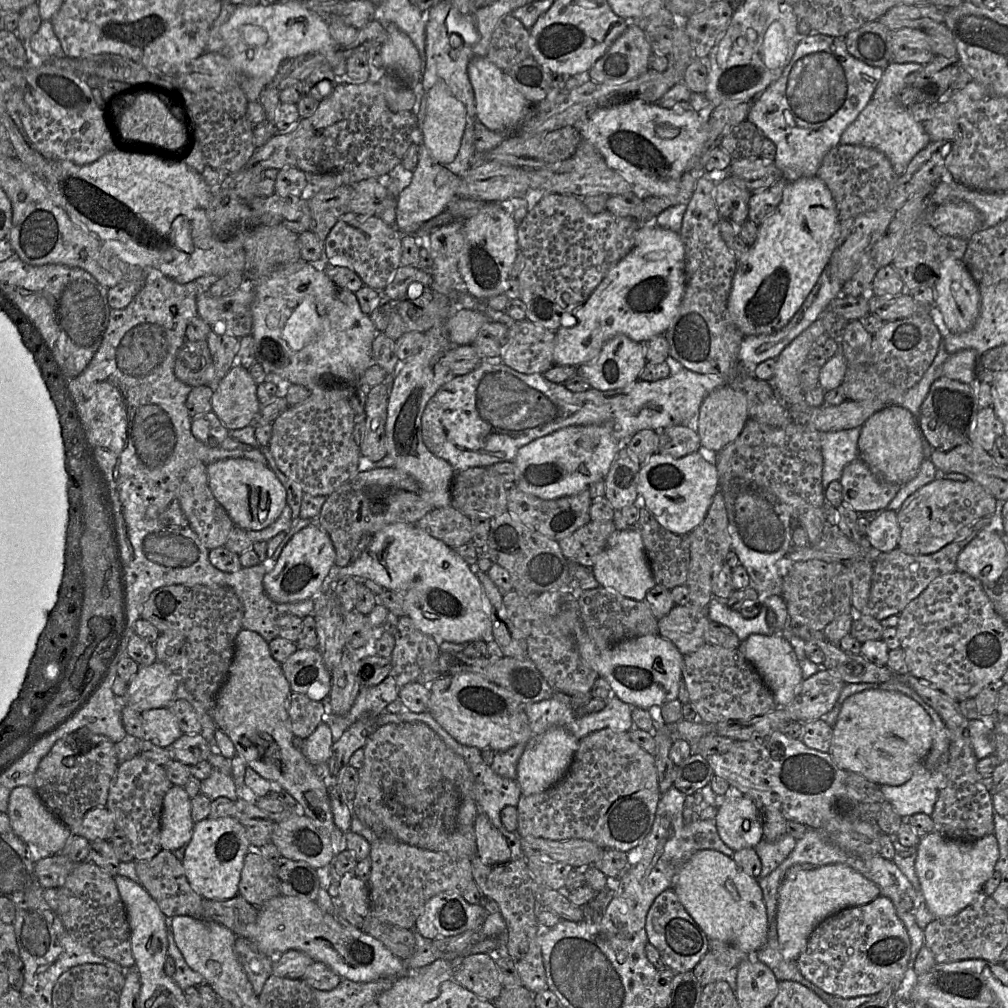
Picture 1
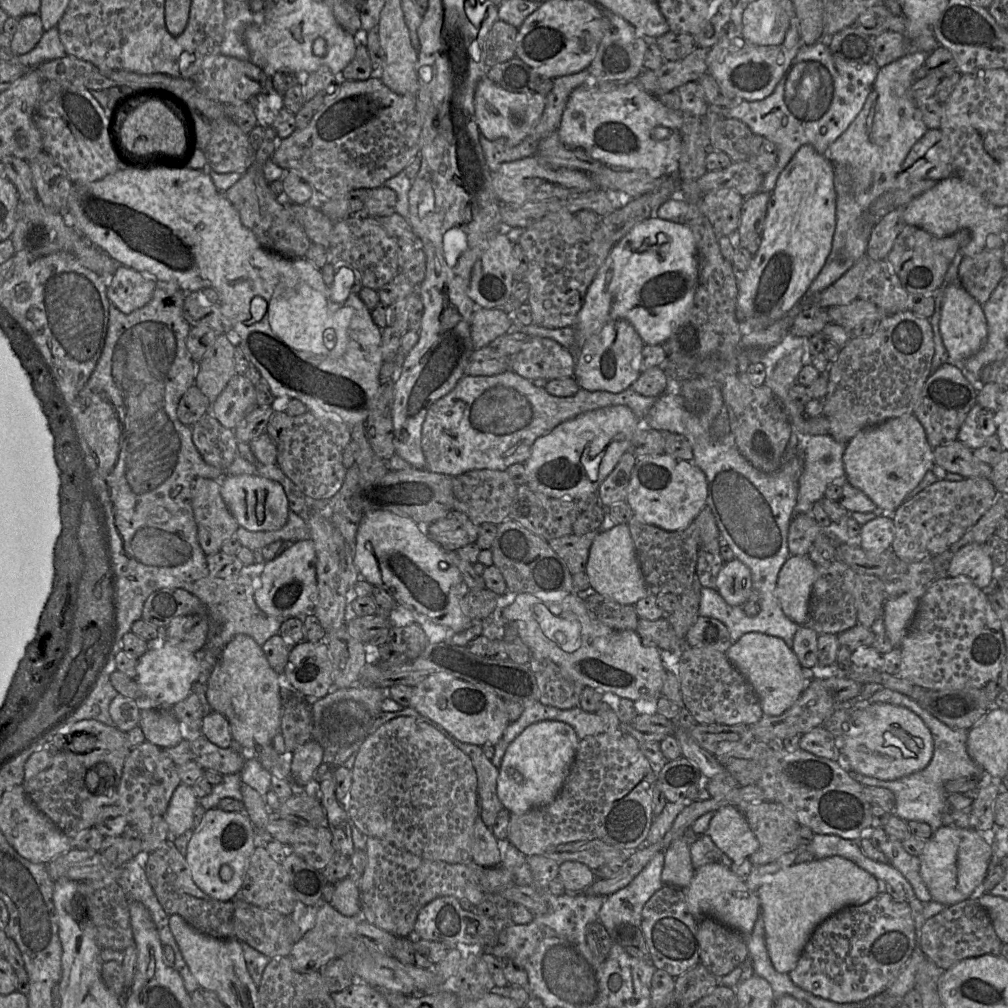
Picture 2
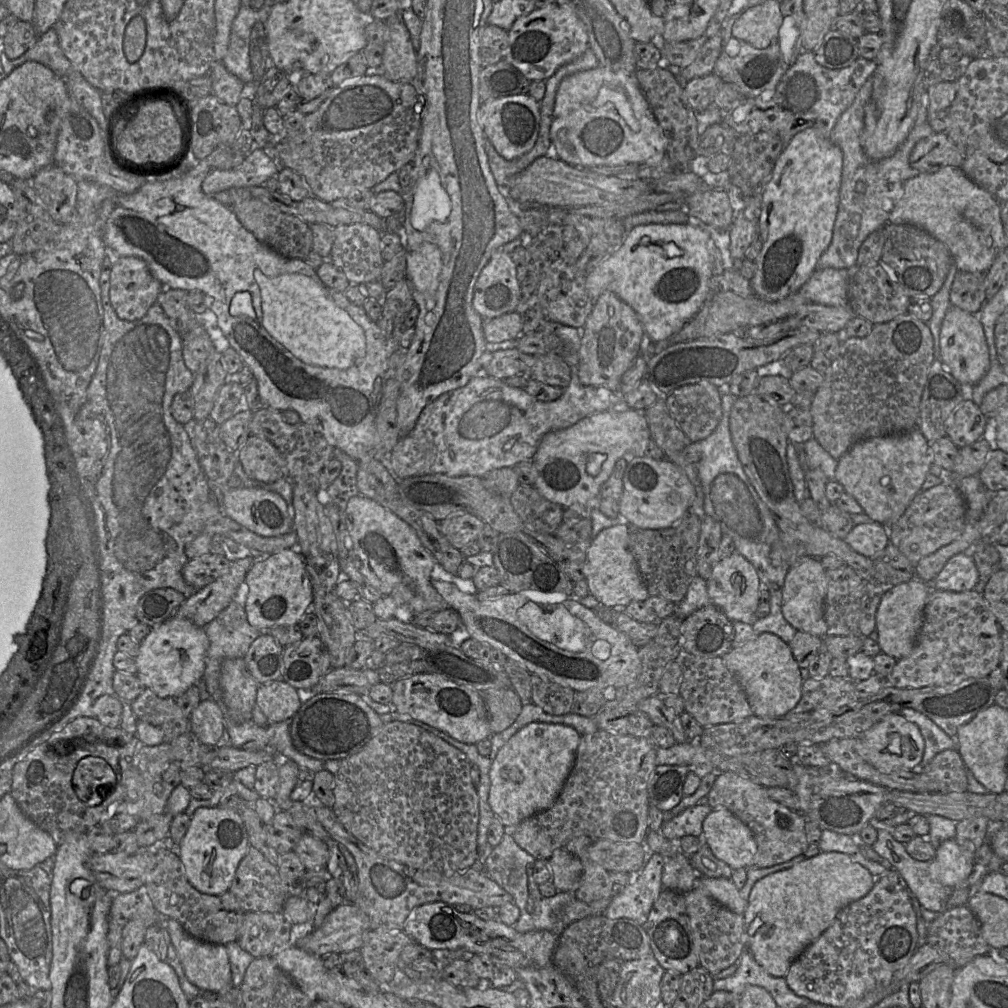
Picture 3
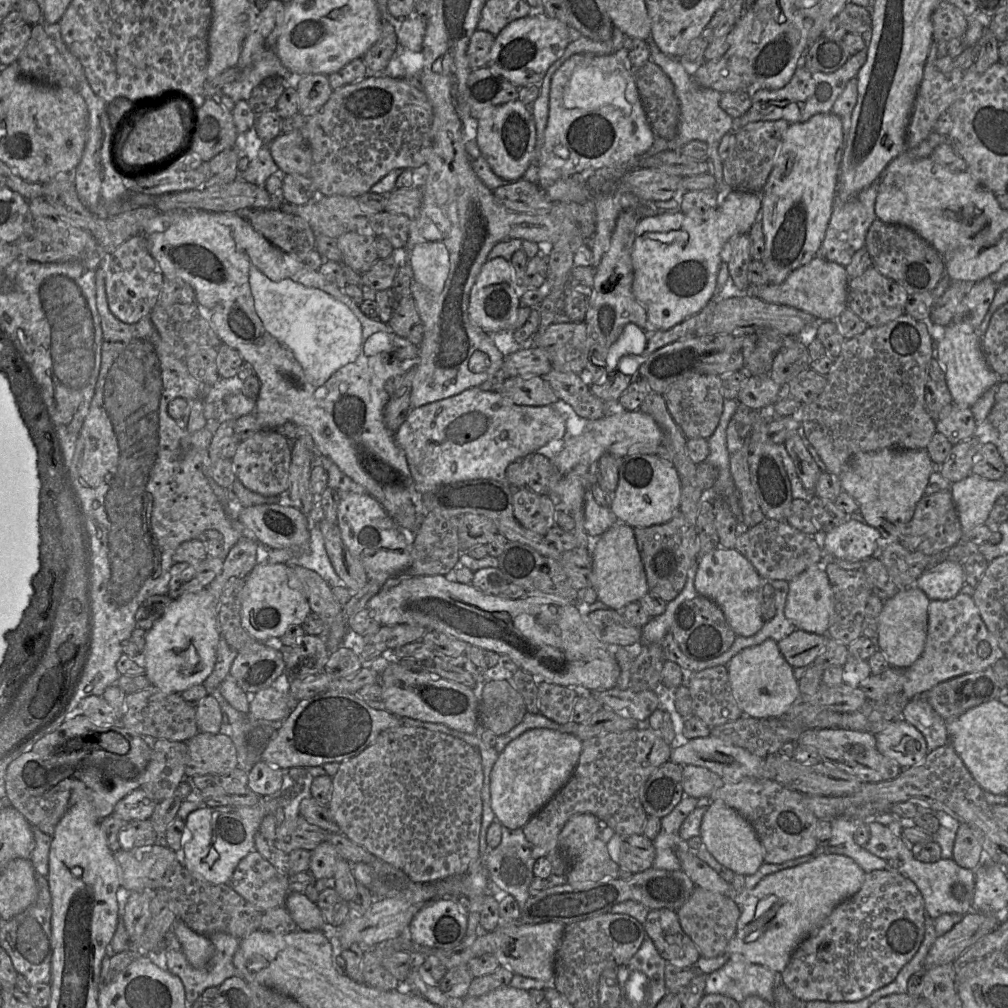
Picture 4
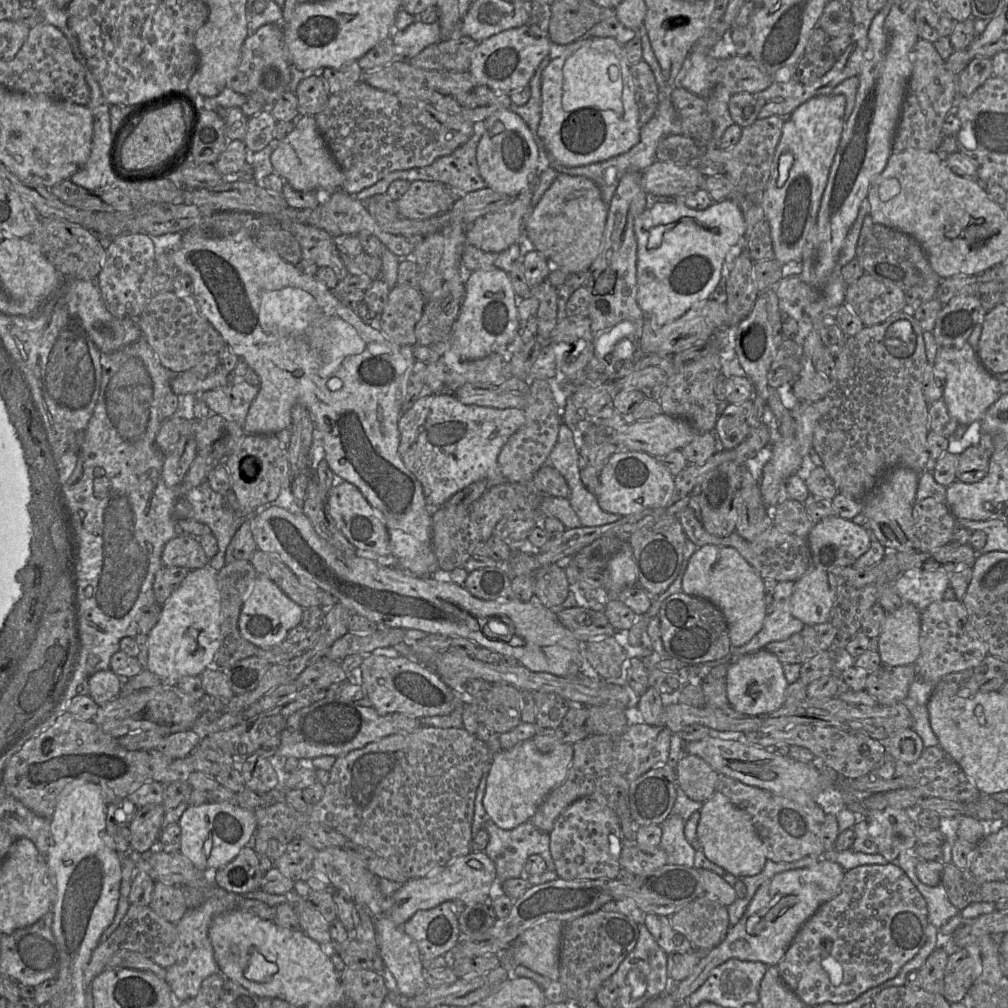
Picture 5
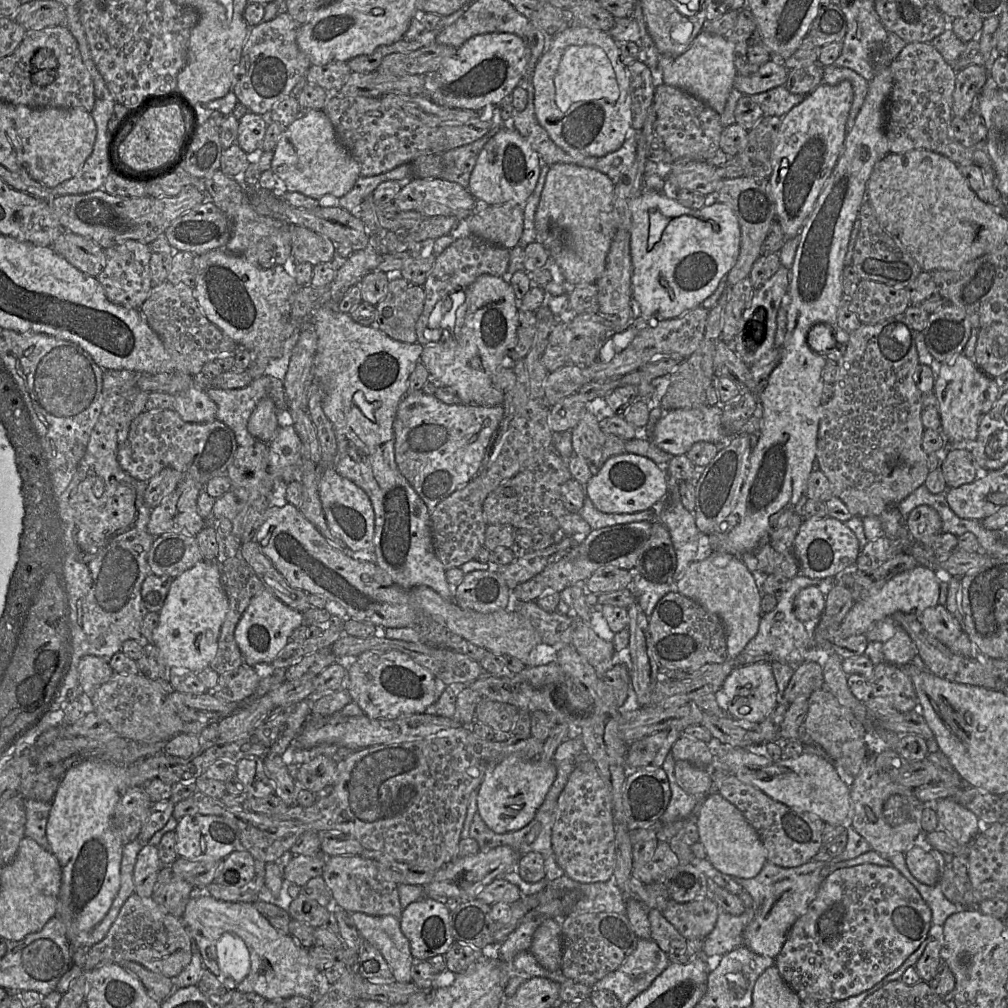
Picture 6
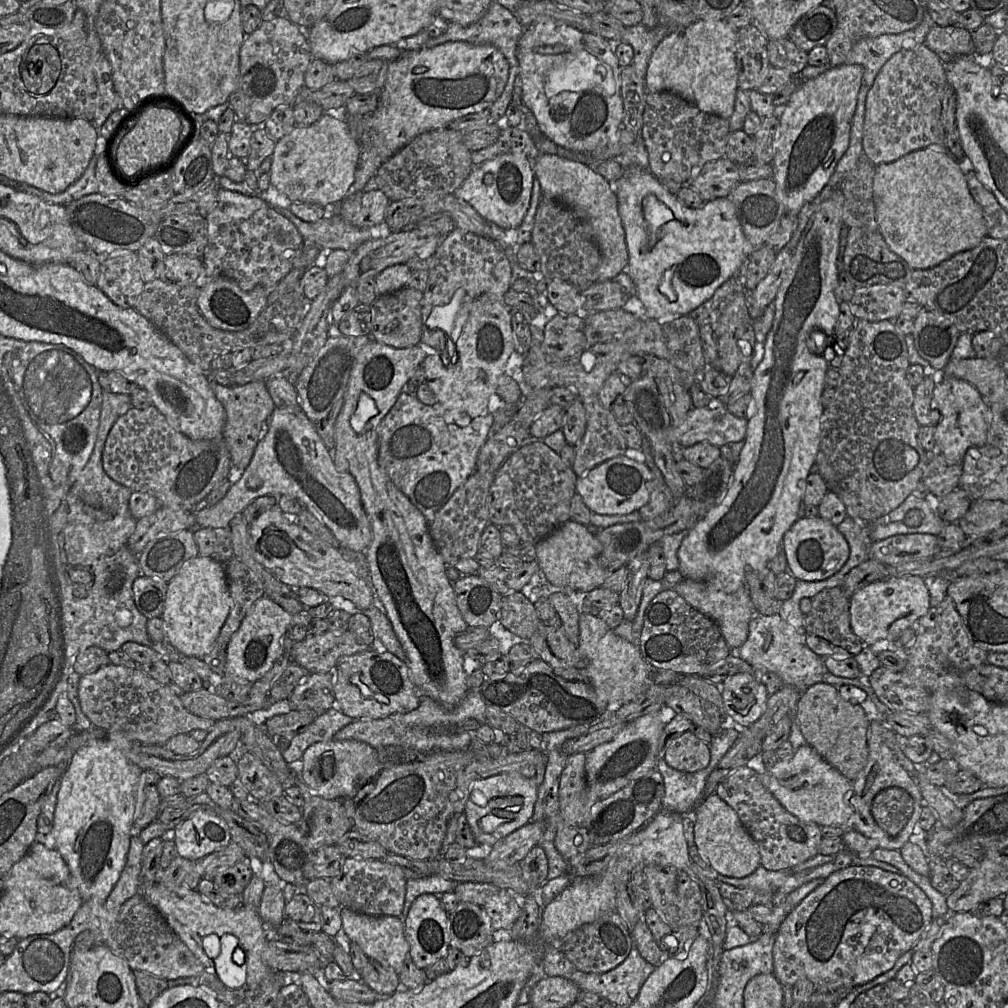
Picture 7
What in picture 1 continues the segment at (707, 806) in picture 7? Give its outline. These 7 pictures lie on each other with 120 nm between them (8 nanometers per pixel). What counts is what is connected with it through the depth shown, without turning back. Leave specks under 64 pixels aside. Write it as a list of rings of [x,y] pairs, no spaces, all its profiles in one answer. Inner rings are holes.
[[[729,790],[715,807],[718,834],[732,850],[754,848],[763,839],[762,807],[752,798]]]

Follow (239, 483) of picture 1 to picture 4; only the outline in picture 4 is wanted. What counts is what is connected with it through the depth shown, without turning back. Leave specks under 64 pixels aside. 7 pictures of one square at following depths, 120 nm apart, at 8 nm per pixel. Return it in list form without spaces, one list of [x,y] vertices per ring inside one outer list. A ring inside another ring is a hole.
[[[260,504],[240,507],[238,519],[247,529],[247,533],[268,549],[283,549],[292,552],[302,552],[308,549],[309,521],[306,515],[293,506]]]

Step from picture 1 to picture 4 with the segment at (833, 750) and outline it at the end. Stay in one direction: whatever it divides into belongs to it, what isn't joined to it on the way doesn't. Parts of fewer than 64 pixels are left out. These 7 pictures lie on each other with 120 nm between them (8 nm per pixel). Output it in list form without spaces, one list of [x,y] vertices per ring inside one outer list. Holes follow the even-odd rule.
[[[903,718],[893,721],[875,736],[877,750],[887,758],[897,762],[902,769],[917,766],[927,755],[927,743],[923,734]]]

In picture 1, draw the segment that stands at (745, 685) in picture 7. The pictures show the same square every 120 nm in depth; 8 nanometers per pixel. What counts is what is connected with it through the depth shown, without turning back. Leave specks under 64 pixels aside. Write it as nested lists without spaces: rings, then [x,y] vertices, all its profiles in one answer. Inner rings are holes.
[[[751,634],[738,647],[746,660],[757,670],[773,693],[777,707],[789,704],[803,681],[800,661],[790,643],[782,636]]]

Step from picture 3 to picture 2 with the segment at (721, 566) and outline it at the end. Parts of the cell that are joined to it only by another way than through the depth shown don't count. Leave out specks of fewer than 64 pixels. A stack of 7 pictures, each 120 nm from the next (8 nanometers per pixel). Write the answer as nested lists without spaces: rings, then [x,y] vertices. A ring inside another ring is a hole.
[[[737,558],[724,563],[717,576],[716,590],[729,605],[744,605],[752,592],[750,569]]]

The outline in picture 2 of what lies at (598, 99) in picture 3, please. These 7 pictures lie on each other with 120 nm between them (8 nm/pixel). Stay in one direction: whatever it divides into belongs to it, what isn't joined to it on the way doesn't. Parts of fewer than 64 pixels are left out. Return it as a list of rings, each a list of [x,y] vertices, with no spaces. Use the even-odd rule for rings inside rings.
[[[635,81],[592,83],[588,82],[574,89],[563,110],[557,129],[560,140],[570,148],[580,148],[590,157],[605,166],[615,169],[644,171],[653,178],[677,175],[681,153],[681,137],[667,107],[657,98],[647,93]],[[655,126],[671,127],[672,134],[664,140],[652,136]]]

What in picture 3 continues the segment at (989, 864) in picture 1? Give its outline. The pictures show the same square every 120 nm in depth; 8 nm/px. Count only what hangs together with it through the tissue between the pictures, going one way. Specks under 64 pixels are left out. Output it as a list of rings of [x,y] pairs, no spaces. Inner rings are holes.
[[[967,840],[943,841],[930,864],[930,873],[942,885],[957,888],[966,884],[974,869],[977,848]]]

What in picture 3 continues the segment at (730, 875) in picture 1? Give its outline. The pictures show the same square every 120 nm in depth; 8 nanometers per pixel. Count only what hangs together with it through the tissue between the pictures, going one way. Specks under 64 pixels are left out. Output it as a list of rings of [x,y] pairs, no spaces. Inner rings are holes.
[[[700,876],[696,887],[732,912],[744,915],[748,902],[740,896],[739,890],[730,879]]]

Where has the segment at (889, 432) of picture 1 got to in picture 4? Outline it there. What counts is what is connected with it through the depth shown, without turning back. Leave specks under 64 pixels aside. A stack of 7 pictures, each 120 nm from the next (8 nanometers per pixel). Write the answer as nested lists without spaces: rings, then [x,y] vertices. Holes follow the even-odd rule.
[[[891,447],[857,453],[838,478],[842,490],[859,505],[866,524],[876,528],[886,543],[893,543],[901,541],[932,472],[933,461],[926,449]]]

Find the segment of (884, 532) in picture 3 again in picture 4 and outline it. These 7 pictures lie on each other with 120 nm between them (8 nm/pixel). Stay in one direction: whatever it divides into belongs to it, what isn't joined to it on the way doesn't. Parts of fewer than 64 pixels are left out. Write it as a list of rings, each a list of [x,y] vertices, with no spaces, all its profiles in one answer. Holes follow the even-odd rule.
[[[851,518],[821,537],[824,554],[846,561],[863,561],[877,556],[885,545],[876,528]]]

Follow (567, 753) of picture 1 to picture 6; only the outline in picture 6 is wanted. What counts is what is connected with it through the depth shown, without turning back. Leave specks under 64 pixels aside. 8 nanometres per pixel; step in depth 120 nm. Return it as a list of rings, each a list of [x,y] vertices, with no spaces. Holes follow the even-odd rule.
[[[509,756],[485,774],[479,786],[477,813],[487,827],[497,834],[518,831],[532,821],[555,781],[556,774],[553,761],[540,758],[527,761]]]

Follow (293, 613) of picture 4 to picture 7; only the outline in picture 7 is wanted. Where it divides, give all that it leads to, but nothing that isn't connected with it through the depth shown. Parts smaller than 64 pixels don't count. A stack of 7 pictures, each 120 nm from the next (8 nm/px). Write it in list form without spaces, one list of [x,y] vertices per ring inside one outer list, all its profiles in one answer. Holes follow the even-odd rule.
[[[264,595],[251,607],[230,640],[223,676],[239,677],[251,683],[261,679],[277,659],[287,629],[292,629],[294,626],[307,627],[311,621],[312,618],[307,611],[290,614],[271,598]]]

